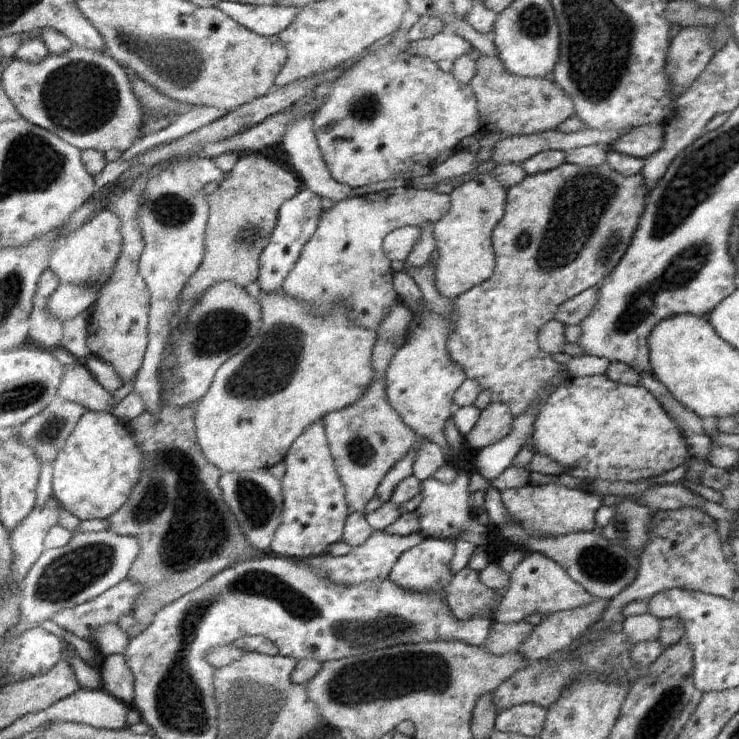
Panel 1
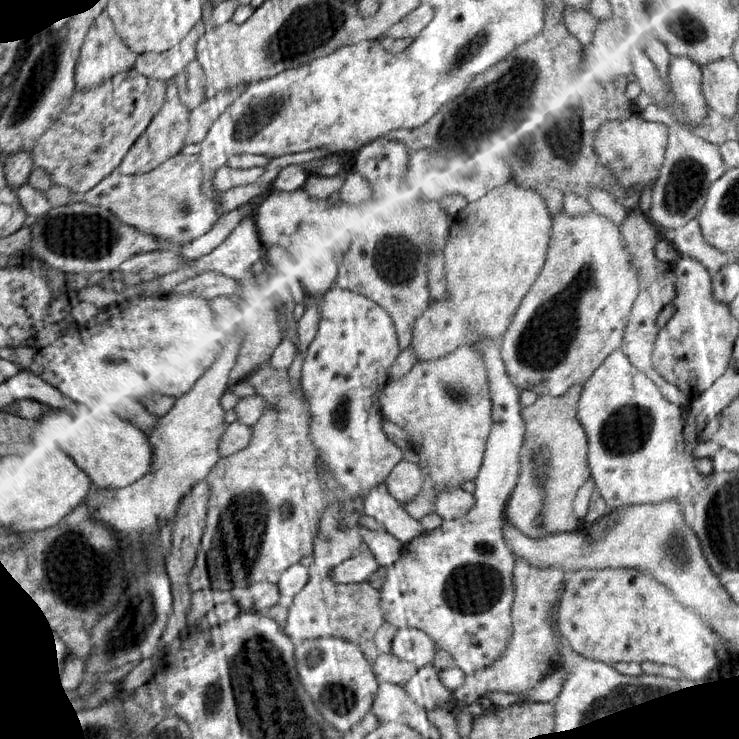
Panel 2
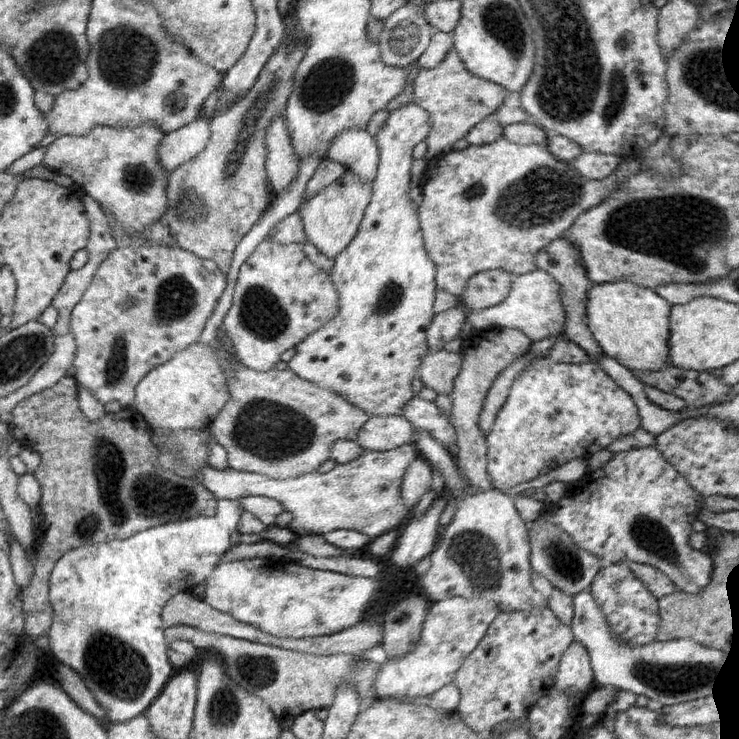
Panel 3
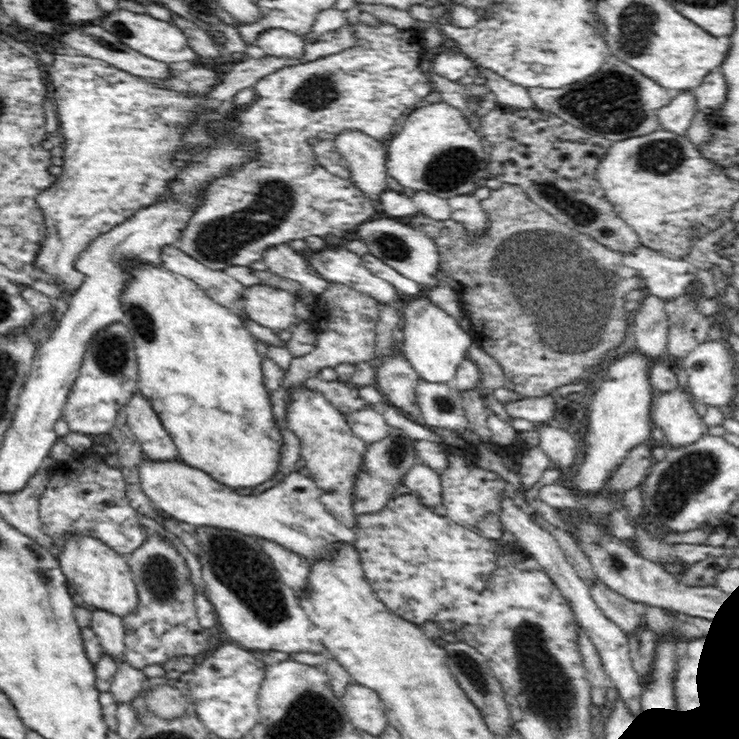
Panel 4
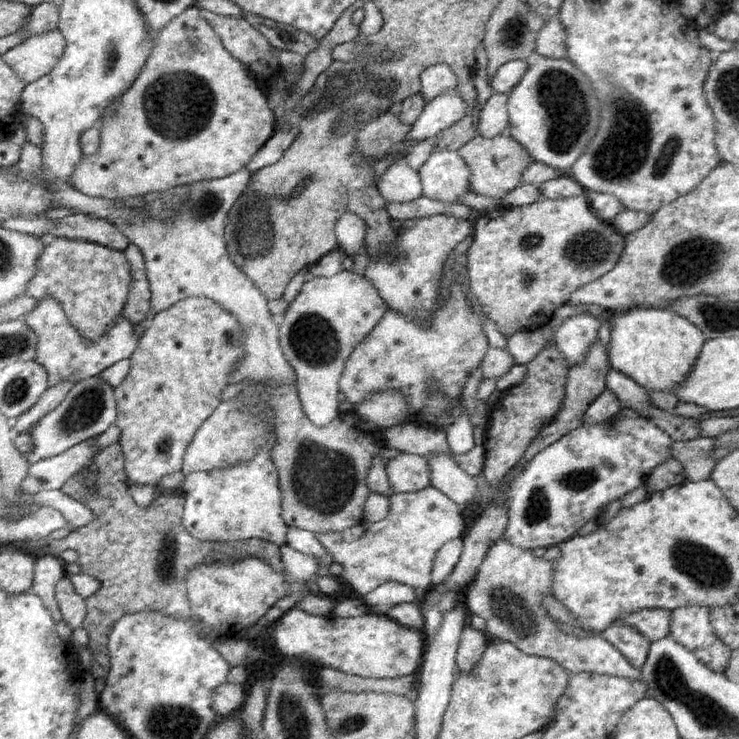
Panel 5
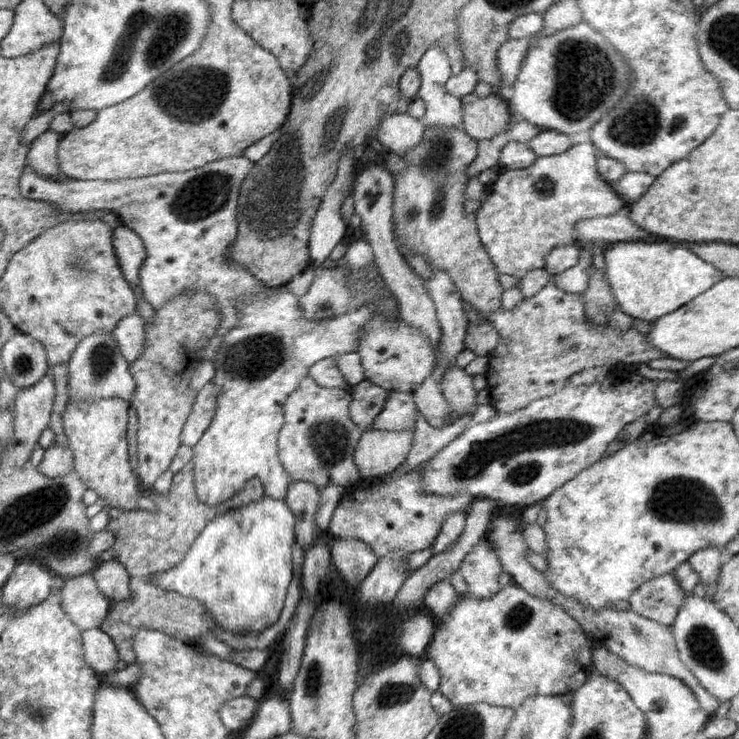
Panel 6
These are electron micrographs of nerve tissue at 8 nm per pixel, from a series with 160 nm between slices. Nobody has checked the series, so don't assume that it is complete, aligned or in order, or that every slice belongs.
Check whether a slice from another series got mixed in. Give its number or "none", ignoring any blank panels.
4

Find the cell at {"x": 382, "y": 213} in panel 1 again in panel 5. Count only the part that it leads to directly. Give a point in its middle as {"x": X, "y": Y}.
{"x": 329, "y": 318}

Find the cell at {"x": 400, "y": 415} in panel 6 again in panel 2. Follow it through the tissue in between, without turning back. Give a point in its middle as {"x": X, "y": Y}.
{"x": 316, "y": 271}

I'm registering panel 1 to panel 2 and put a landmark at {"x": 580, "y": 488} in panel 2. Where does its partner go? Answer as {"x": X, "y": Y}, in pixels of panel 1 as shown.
{"x": 232, "y": 175}

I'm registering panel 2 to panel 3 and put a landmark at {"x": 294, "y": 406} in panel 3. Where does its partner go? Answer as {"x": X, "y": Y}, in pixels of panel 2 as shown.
{"x": 398, "y": 290}

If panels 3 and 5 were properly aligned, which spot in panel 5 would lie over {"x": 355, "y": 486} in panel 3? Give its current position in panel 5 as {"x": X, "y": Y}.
{"x": 401, "y": 535}

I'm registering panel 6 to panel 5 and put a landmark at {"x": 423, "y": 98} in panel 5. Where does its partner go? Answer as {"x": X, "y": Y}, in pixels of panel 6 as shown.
{"x": 421, "y": 54}

